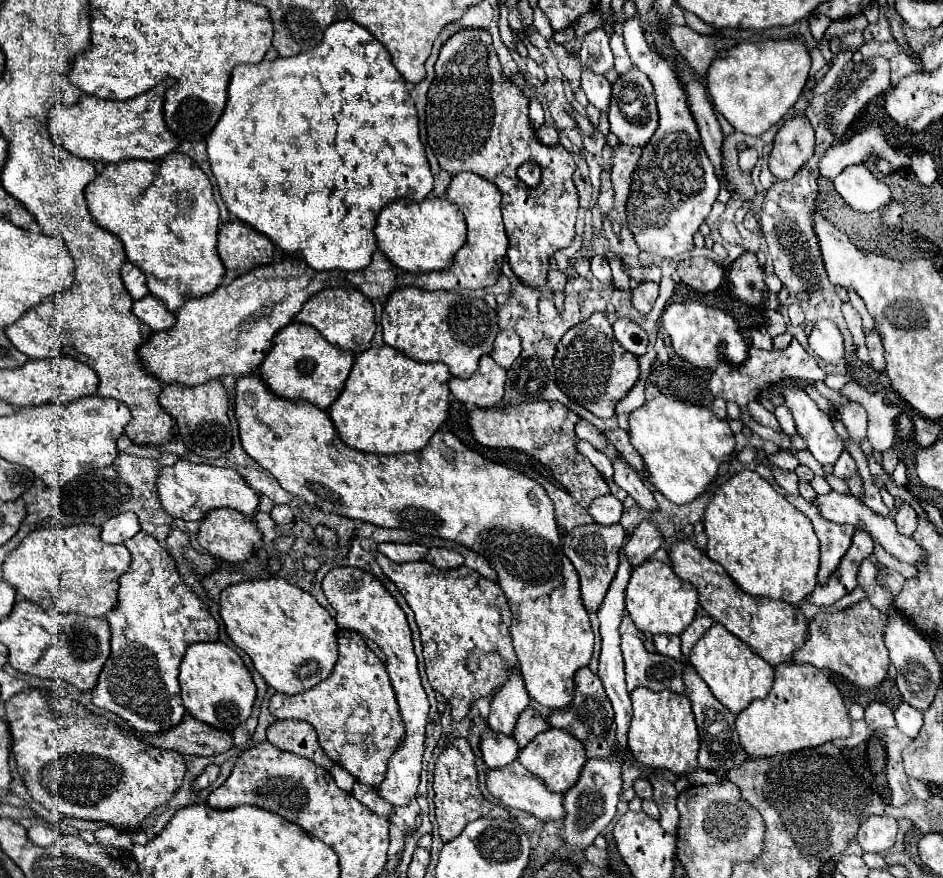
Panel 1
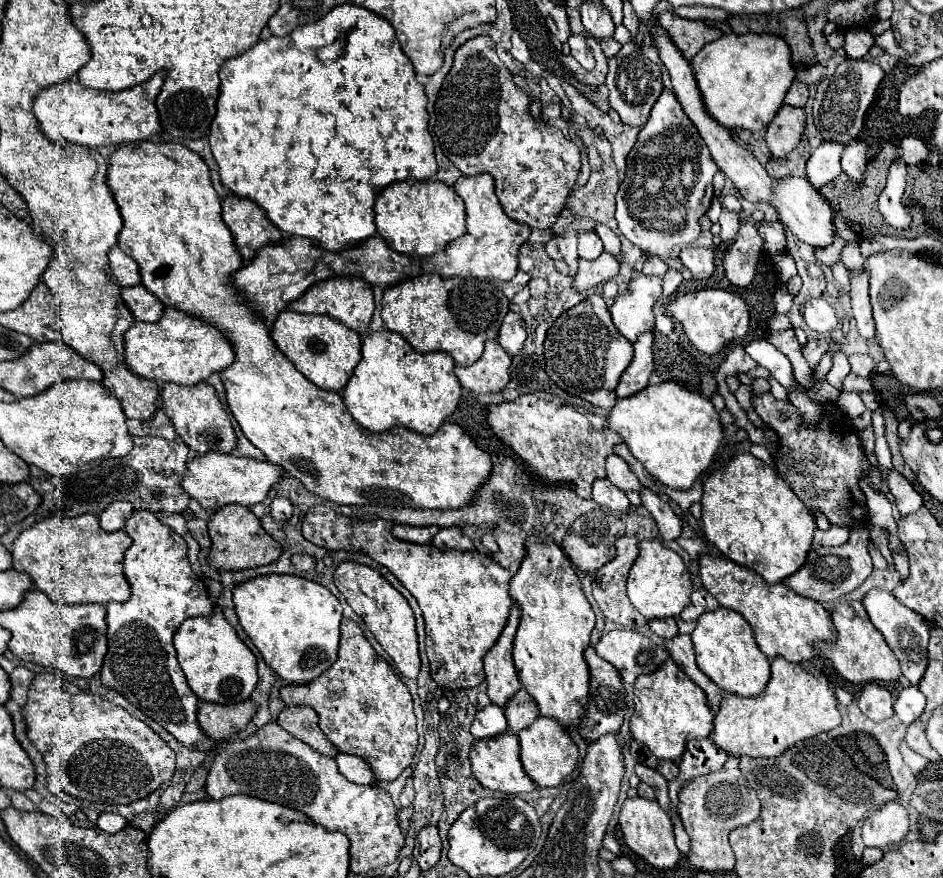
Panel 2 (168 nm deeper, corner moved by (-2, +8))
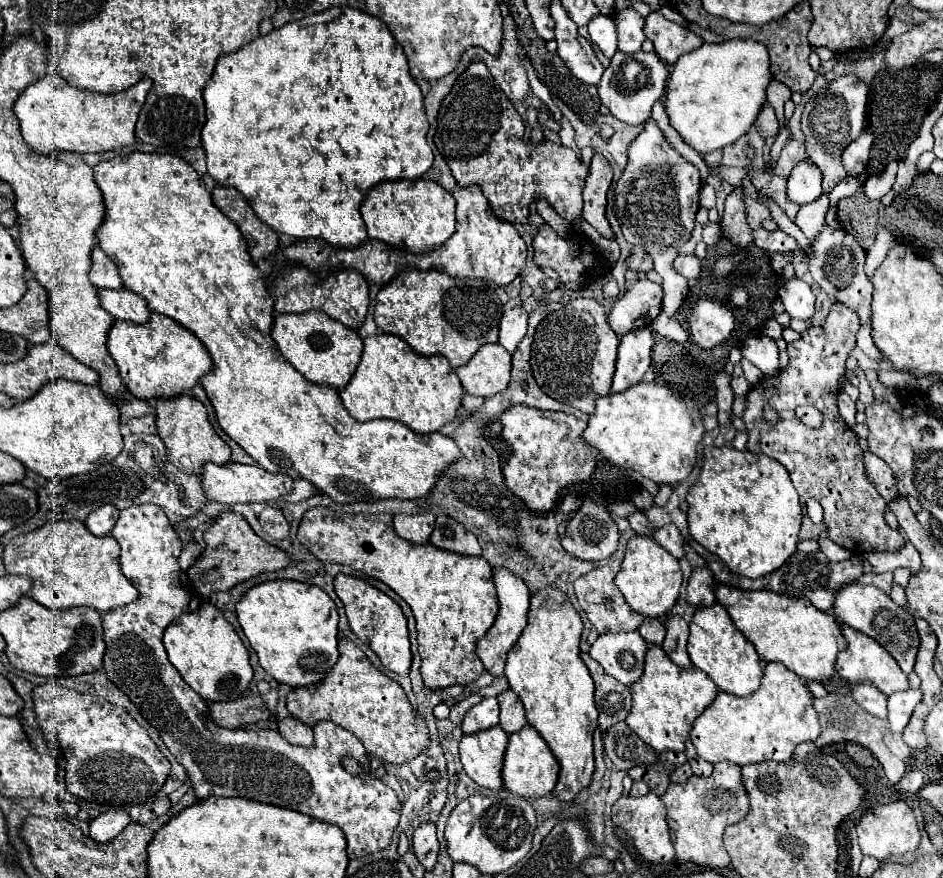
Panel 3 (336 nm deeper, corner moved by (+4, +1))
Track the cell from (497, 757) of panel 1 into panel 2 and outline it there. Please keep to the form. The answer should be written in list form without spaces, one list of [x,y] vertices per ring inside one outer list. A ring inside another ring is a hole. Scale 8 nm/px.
[[[489,703],[481,711],[477,711],[475,721],[471,725],[471,735],[475,739],[489,739],[507,729],[507,719],[503,715],[503,707]]]

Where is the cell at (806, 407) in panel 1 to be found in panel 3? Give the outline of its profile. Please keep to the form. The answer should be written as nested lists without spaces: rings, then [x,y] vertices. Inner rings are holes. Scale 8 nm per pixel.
[[[747,338],[743,342],[741,354],[755,364],[765,376],[773,376],[779,370],[779,360],[777,360],[777,346],[771,338]]]

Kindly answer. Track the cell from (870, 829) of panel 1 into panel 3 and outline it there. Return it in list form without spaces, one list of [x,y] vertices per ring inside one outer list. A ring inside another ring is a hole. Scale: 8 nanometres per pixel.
[[[901,800],[893,804],[877,806],[871,812],[867,812],[857,824],[857,836],[859,836],[859,846],[863,854],[873,856],[877,860],[885,860],[887,856],[893,856],[893,854],[905,854],[919,846],[919,828],[917,828],[915,816],[911,808]]]

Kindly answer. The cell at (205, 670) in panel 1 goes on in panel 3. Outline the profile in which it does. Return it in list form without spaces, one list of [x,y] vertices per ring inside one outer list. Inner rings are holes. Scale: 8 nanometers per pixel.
[[[203,604],[197,612],[179,616],[173,624],[167,626],[163,644],[181,678],[205,702],[231,702],[233,698],[239,698],[247,692],[253,678],[249,652],[233,626],[223,618],[223,612],[213,604]]]

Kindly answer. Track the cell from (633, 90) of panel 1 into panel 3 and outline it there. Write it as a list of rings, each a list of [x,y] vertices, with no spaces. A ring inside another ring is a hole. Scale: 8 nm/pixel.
[[[615,52],[609,68],[601,76],[599,98],[617,120],[631,126],[639,126],[651,116],[653,104],[663,96],[667,76],[669,72],[665,64],[655,56],[655,52]]]

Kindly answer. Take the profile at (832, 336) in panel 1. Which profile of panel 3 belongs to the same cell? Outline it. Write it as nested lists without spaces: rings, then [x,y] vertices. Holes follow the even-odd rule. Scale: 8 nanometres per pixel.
[[[781,280],[781,288],[779,288],[779,296],[785,304],[785,312],[791,318],[799,318],[799,320],[811,320],[815,316],[815,294],[811,292],[811,288],[799,280]]]

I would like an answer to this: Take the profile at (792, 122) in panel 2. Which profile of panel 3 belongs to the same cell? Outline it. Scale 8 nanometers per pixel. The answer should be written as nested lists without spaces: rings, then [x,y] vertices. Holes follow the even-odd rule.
[[[765,104],[761,108],[761,114],[757,116],[755,128],[763,138],[773,138],[773,136],[779,134],[779,120],[775,116],[775,110],[769,104]]]

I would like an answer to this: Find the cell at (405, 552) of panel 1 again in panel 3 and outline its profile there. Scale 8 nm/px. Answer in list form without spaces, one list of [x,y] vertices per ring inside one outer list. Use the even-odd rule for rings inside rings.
[[[397,514],[393,520],[395,532],[411,544],[427,544],[433,532],[433,514]]]

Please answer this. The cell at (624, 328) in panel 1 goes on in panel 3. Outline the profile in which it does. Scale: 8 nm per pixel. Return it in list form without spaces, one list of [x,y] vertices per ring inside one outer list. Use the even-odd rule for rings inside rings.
[[[651,280],[635,282],[623,296],[617,298],[613,310],[609,312],[609,326],[621,338],[627,330],[639,330],[639,326],[649,326],[661,312],[663,290]]]

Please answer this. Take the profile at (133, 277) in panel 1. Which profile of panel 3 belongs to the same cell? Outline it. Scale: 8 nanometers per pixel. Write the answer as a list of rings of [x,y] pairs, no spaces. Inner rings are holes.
[[[99,246],[93,248],[91,260],[93,260],[93,266],[91,266],[91,272],[89,272],[89,280],[99,290],[103,290],[103,288],[119,290],[119,288],[123,288],[123,282],[119,278],[119,272],[117,272],[115,262],[107,254],[103,254],[103,250]]]

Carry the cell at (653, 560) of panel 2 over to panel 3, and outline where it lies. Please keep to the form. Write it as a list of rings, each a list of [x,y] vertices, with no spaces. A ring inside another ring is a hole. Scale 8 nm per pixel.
[[[633,536],[627,542],[627,552],[621,564],[621,572],[615,576],[615,584],[635,612],[647,618],[663,618],[675,606],[681,582],[679,560],[663,550],[651,536]]]

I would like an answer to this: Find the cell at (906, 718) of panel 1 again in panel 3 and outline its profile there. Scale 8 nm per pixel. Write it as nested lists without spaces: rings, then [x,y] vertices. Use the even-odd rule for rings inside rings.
[[[907,690],[903,694],[891,694],[887,700],[887,710],[889,710],[889,724],[893,732],[903,732],[905,726],[909,724],[909,718],[913,714],[913,708],[919,704],[921,694],[915,690]]]

